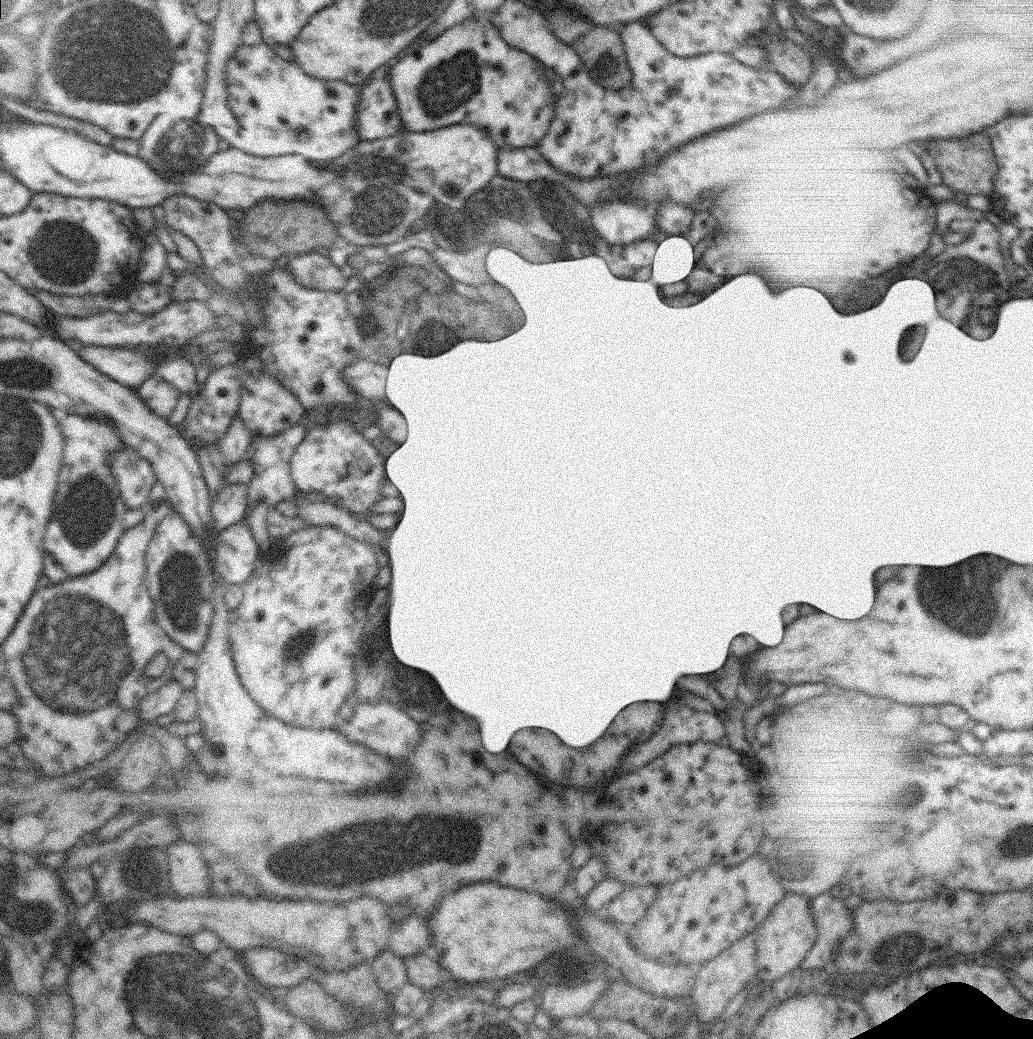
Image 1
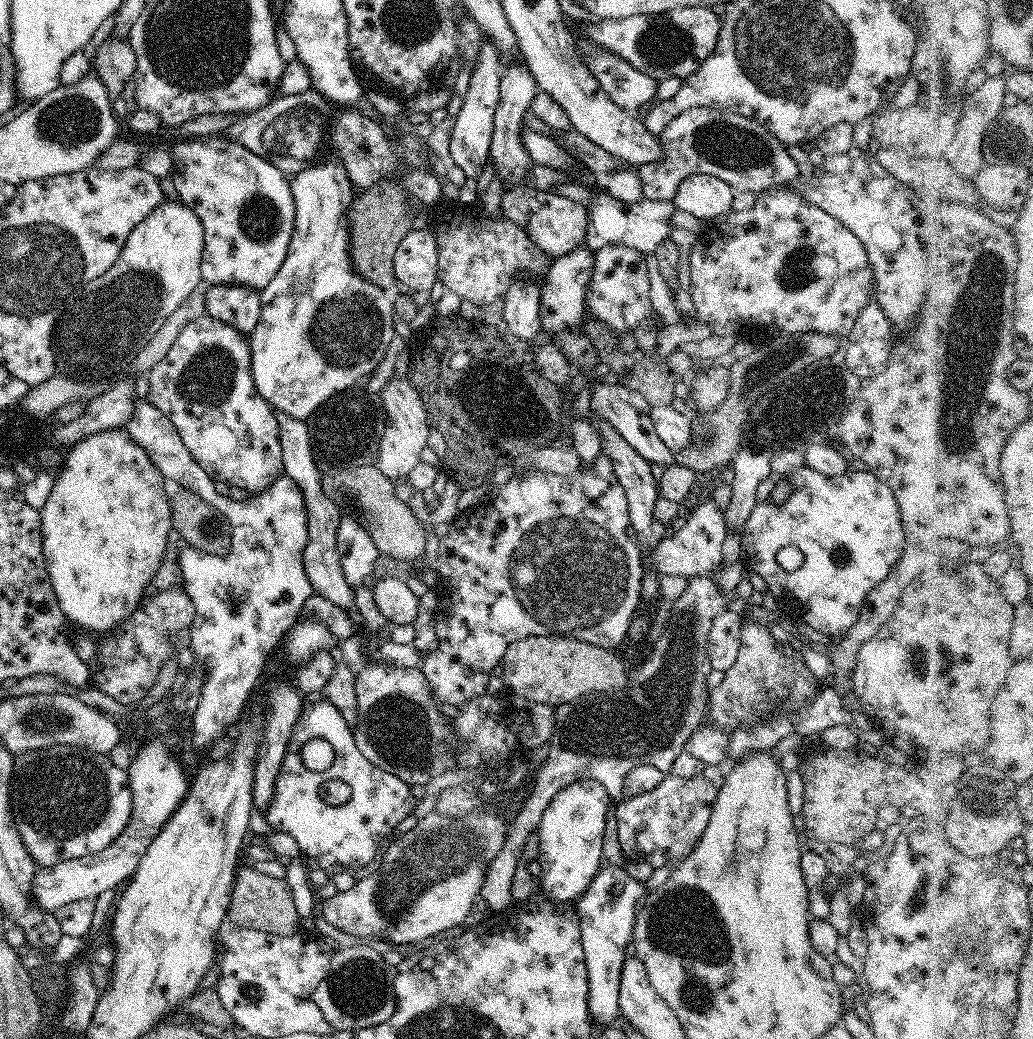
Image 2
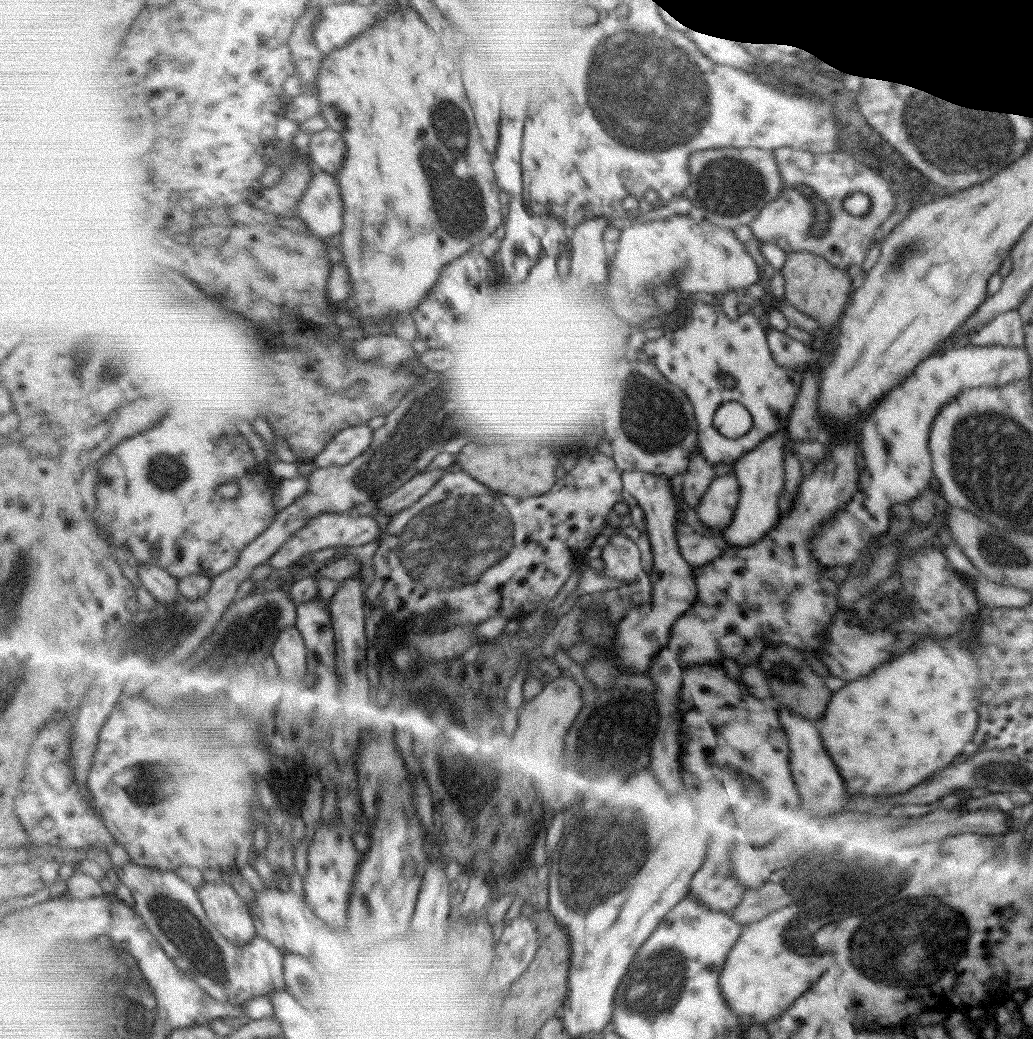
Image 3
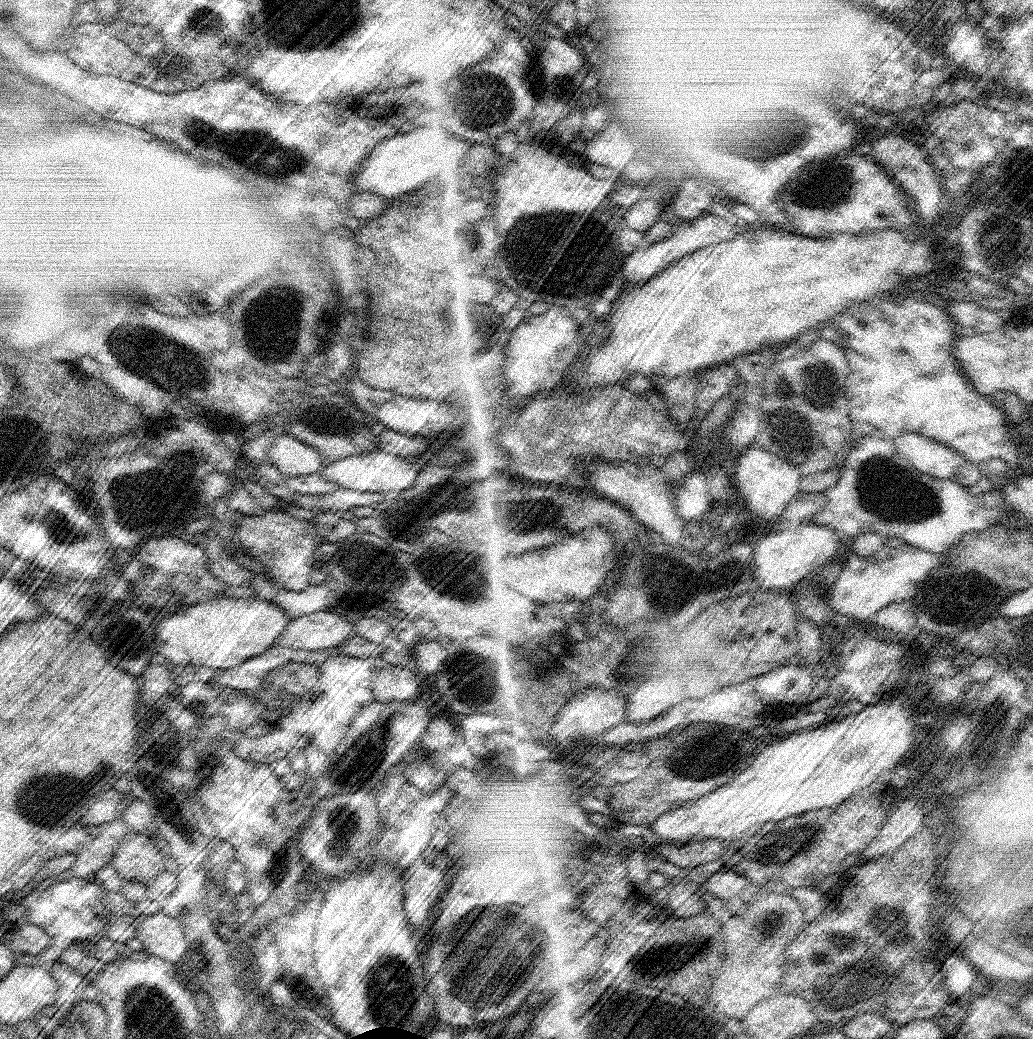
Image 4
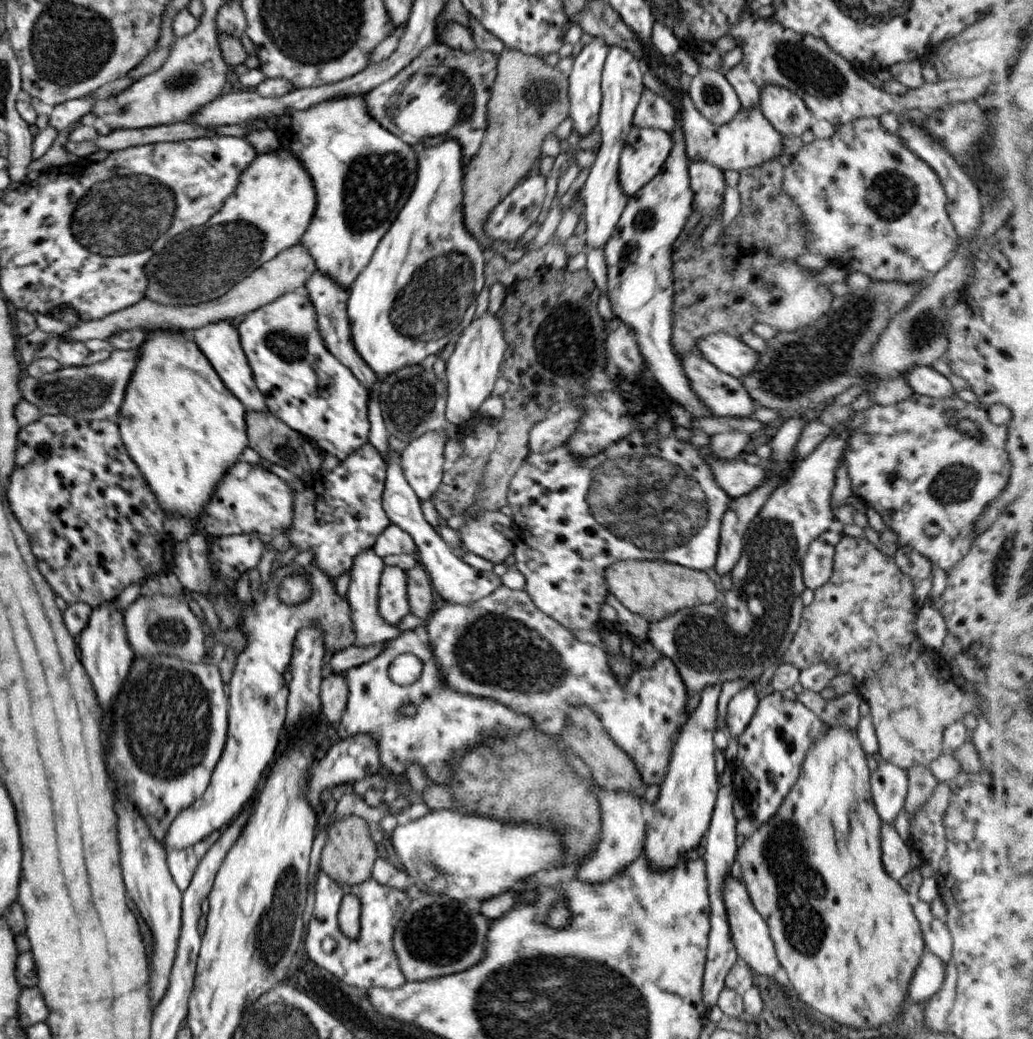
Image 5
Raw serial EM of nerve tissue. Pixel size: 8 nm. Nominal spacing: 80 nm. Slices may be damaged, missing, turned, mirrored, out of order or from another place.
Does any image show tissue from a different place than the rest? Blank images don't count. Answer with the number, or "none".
4

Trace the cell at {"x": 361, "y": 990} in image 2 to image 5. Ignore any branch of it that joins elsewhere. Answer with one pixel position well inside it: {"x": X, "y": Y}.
{"x": 438, "y": 936}

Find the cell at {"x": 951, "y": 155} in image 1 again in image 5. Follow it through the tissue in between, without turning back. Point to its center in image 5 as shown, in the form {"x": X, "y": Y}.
{"x": 347, "y": 851}

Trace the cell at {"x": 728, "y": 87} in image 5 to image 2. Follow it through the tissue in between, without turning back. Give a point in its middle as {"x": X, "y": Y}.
{"x": 626, "y": 185}

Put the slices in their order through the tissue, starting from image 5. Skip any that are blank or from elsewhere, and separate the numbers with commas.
5, 3, 2, 1

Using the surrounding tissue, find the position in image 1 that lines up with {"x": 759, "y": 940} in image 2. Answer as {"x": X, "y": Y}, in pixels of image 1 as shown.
{"x": 963, "y": 660}

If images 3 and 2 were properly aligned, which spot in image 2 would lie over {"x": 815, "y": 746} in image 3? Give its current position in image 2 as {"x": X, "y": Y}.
{"x": 164, "y": 458}

